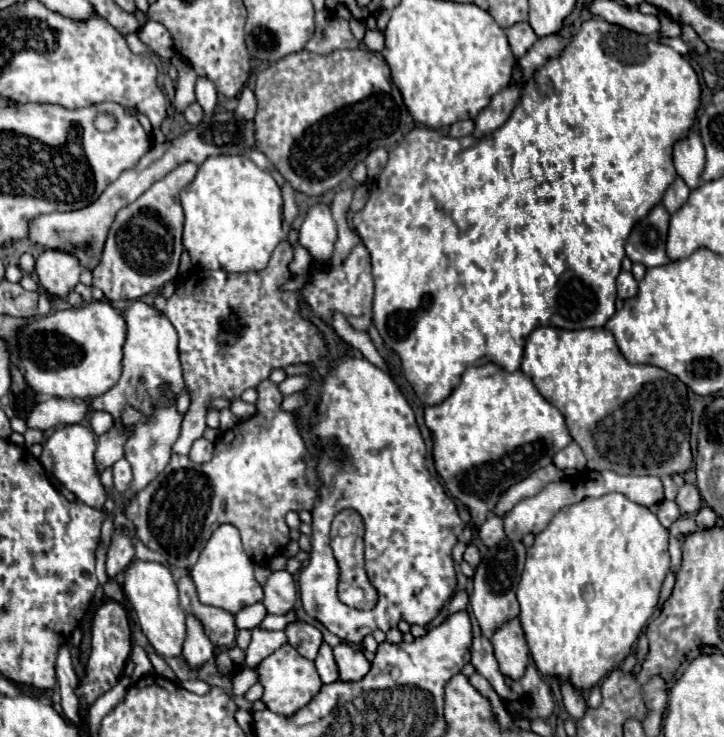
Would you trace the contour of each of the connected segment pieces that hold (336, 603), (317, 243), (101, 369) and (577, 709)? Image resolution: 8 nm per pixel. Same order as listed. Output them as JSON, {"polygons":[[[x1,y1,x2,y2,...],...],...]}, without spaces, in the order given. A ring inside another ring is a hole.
{"polygons":[[[344,353,340,355,338,365,320,379,318,413,310,417,310,439,316,445,316,475,320,479,320,489,318,501,312,509,310,561,304,569,300,569,298,577,300,599,306,613,348,643,360,643,376,629,388,631,396,627,398,621,408,621,410,625,428,625,456,589,452,547,458,541,464,523,454,501,444,493,444,487,424,465,426,447,410,403,386,371,372,365,366,357,358,359,350,353],[342,509,358,511,366,525,364,571,378,591,378,603,372,611,358,611,338,599,340,567,330,547,330,523]],[[314,203,306,211,298,233,300,243,310,251,316,261,328,261,332,257,336,241,336,223,328,205]],[[92,301,82,307,54,311,46,317,30,319,24,327,16,329,16,349,20,355,20,369,26,385,38,395,52,395,60,399,88,399,100,397,116,385,122,371,122,345,126,323,122,315,108,301]],[[564,681,560,683,560,689,562,689,562,697,564,697,564,707,570,713,570,717,576,719,576,721,582,719,584,713,586,713,586,709,588,709,582,693,576,691,570,683,564,683]]]}

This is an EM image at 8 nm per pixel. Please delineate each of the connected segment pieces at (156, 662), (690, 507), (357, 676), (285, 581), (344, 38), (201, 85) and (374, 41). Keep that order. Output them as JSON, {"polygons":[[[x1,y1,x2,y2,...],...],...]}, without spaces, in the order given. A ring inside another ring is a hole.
{"polygons":[[[152,653,152,655,148,655,148,657,150,657,150,661,152,661,152,665,154,665,154,671,156,671,156,673,160,673,160,675,164,675,164,677,172,679,172,681,178,681,178,679,176,679,176,675,170,671,170,667,164,663,164,659,162,659,162,657,158,657,156,653]],[[686,483,686,485,678,491,678,495,676,495,676,505,680,507,680,513,682,513,682,515,694,515,694,513,700,509,700,505,702,505,698,487]],[[338,643,332,651,342,681,360,681,370,671,370,663,362,651,352,649,348,643]],[[274,571,264,585,262,603,268,609,268,613,286,615,288,611,292,611,294,601,296,601,296,587,292,575,288,571]],[[330,9,316,11,314,23,316,23,314,35,306,43,306,49,312,51,312,53,326,55,326,53,332,53,336,49,352,49,352,47,360,45,352,37,348,21,342,19,340,15,336,15,334,11,330,11]],[[198,77,196,81,196,101,204,107,204,113,210,117,216,107,216,85,208,77]],[[366,29,366,35,364,35,364,43,370,51,376,51,380,53,382,47,384,47,384,35,382,31,372,31,372,29]]]}

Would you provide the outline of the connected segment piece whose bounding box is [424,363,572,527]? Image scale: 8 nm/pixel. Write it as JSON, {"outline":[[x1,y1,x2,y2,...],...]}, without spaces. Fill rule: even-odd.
{"outline":[[492,363,482,367,468,367,460,383,442,403,428,405,424,409,424,421,434,439,432,455,436,473,446,483,450,495,470,511,476,527,484,523,488,515,492,515,500,497,512,485,546,467,552,461,554,453,564,449,572,441,564,417,538,393,530,377,526,377,522,371,508,373]]}

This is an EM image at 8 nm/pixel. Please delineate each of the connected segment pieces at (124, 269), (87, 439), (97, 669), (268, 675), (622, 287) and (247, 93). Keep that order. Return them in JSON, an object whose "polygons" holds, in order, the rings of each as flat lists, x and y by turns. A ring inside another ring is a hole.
{"polygons":[[[192,161,180,163,164,179,156,181,148,191,144,191,134,203,118,211,104,245,100,267,96,267,96,271,92,273,94,275,92,285,100,287,108,301,118,299,134,301,146,293,162,289,164,283,176,279,178,261,182,255,182,221,184,221,178,193,192,183,196,171,198,171,196,163]],[[64,425,56,429,44,443,40,463,42,467,52,473,68,491,72,491,80,501,84,501,90,507,104,507,106,501,106,489,100,483,100,477,96,475,94,465,94,451,96,451,96,439,94,433,88,431,84,425]],[[104,601,98,607,92,621,92,649,86,665,86,677,80,681,76,689,82,709,90,707,90,703,94,703,104,691,110,691,118,683,124,665,130,657,130,651,132,651,132,643,130,643,130,625,128,625,126,611,116,601]],[[282,645,278,651,274,651,272,655,268,655,258,667,258,683,264,687,264,695,262,701,264,705,274,711,280,713,284,717,292,717,296,711,300,711,302,707,306,707,322,689,322,681,320,675,314,667,314,663,310,659,304,659,292,645]],[[622,271,622,273,618,275,616,287,618,287,618,297,620,297,620,299,630,299,630,297,636,295,636,291,638,291,638,283,636,283,634,275,628,273,628,271]],[[244,87,238,97,235,113,241,119,250,121,254,119,256,110,257,102,254,93,248,87]]]}

